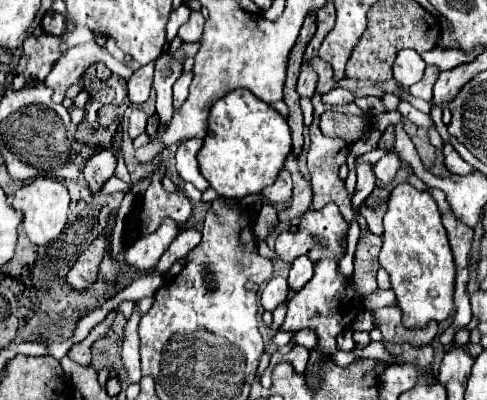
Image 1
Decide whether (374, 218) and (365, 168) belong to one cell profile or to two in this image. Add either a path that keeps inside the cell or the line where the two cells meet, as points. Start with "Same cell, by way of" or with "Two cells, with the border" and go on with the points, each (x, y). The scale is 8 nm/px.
Two cells, with the border (359, 210), (361, 209), (362, 203), (366, 200), (366, 197), (368, 197), (368, 195), (370, 195), (370, 193), (378, 185)

